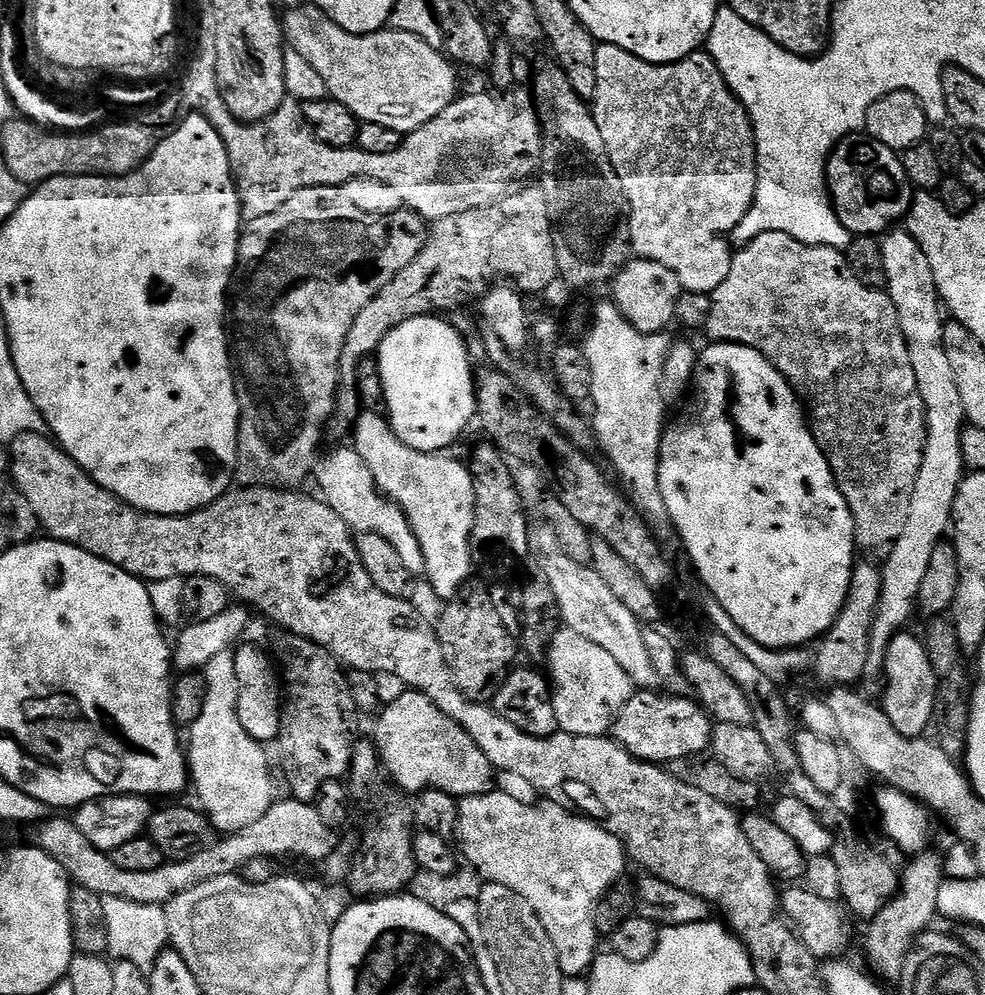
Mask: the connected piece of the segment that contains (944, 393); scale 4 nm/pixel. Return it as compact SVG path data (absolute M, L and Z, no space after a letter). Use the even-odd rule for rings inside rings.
M892 230L880 240L882 250L882 266L886 266L886 289L888 296L894 302L894 310L898 314L898 326L902 326L902 334L906 338L906 346L910 354L910 366L914 366L914 378L918 382L918 394L924 403L926 414L926 446L922 458L922 470L918 470L918 479L914 482L914 494L910 494L910 514L906 514L906 527L898 542L887 549L888 561L882 564L882 594L878 598L878 610L874 614L874 626L870 630L870 658L866 658L865 677L880 676L884 670L884 659L890 642L908 624L912 611L917 611L918 590L922 590L922 581L926 575L926 569L930 566L930 558L934 550L949 535L952 523L952 507L954 498L958 494L960 484L964 481L966 469L962 458L962 430L966 426L964 411L962 410L962 397L958 394L958 386L946 359L946 346L944 345L945 313L942 311L942 301L936 283L934 282L934 270L930 270L930 258L922 250L922 246L910 231L900 232Z

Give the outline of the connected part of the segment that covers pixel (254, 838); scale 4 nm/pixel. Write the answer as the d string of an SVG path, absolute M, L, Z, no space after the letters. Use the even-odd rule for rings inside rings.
M291 798L273 802L270 810L266 810L266 814L262 814L262 818L254 822L254 826L241 832L221 835L215 844L207 845L198 854L187 856L184 860L166 862L158 866L158 870L122 870L114 866L111 855L95 848L90 838L86 838L86 834L82 834L82 830L78 830L78 826L71 819L45 819L35 825L34 832L35 847L50 854L50 858L54 858L54 862L62 866L73 885L94 890L94 894L103 897L113 896L129 902L161 906L169 904L178 894L194 890L194 886L202 886L202 882L237 875L242 866L246 866L246 862L253 858L297 856L300 860L322 862L336 849L338 843L337 833L322 822L316 806Z

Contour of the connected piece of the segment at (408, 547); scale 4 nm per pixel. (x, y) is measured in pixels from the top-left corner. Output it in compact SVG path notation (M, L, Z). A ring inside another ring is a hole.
M336 446L333 452L325 451L317 459L314 469L314 481L320 487L319 495L324 503L346 522L353 533L378 534L386 538L390 546L394 546L395 552L402 557L406 570L410 570L413 578L424 576L424 559L422 558L422 546L418 544L418 538L401 508L389 500L374 482L374 476L366 467L366 462L358 458L356 449L351 446Z

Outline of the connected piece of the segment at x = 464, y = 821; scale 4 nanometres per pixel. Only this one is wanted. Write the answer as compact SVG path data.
M499 790L486 792L482 796L466 796L459 801L455 836L463 859L465 856L480 871L481 881L506 886L530 902L542 926L546 926L550 942L554 942L558 966L564 971L565 977L583 977L598 955L598 933L594 926L596 903L623 877L620 875L626 865L624 843L596 821L577 816L575 812L567 812L562 806L547 802L518 802Z

